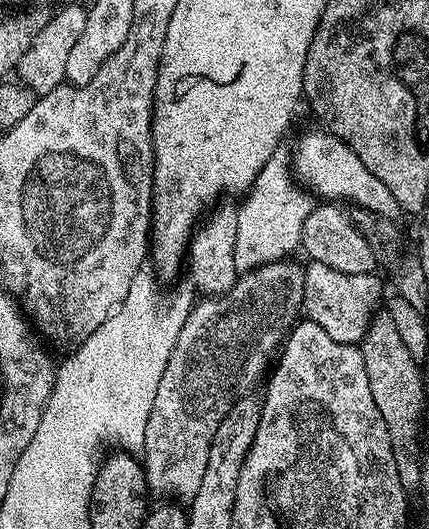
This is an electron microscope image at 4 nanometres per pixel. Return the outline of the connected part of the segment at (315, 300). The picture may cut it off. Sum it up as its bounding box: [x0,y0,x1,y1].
[302,261,382,345]

